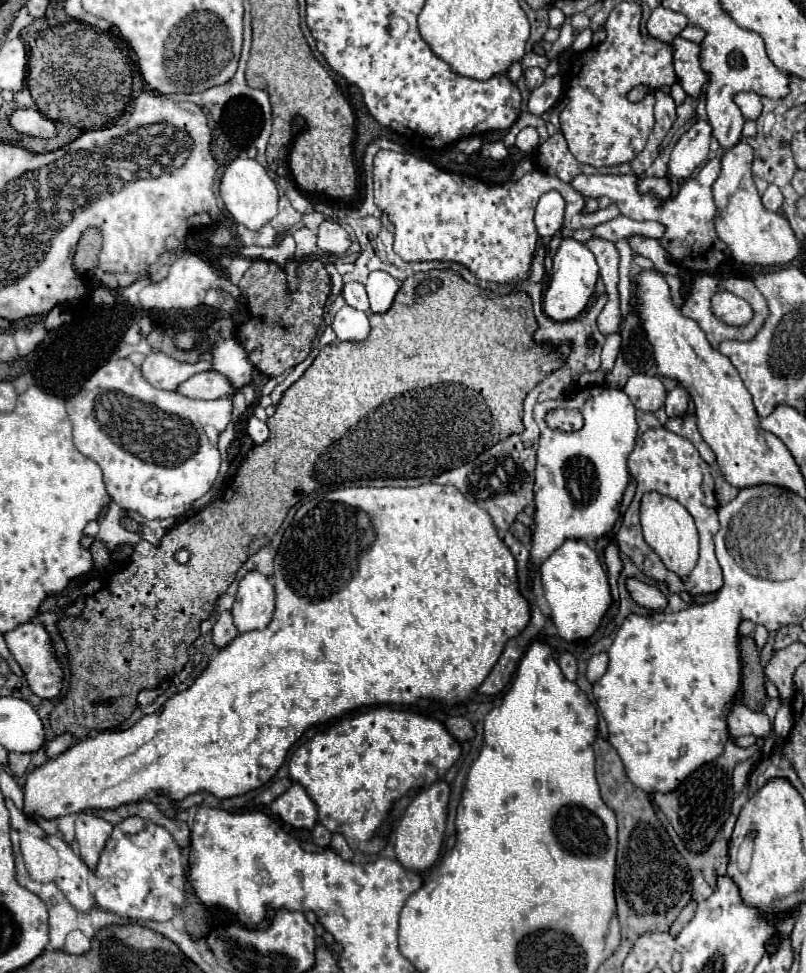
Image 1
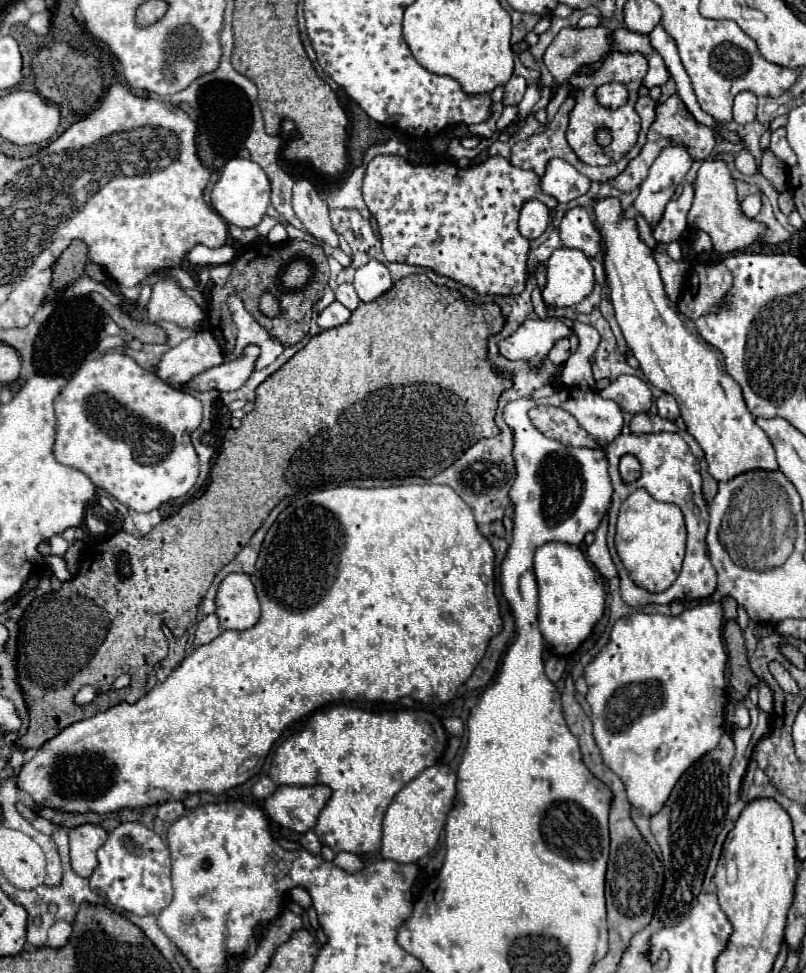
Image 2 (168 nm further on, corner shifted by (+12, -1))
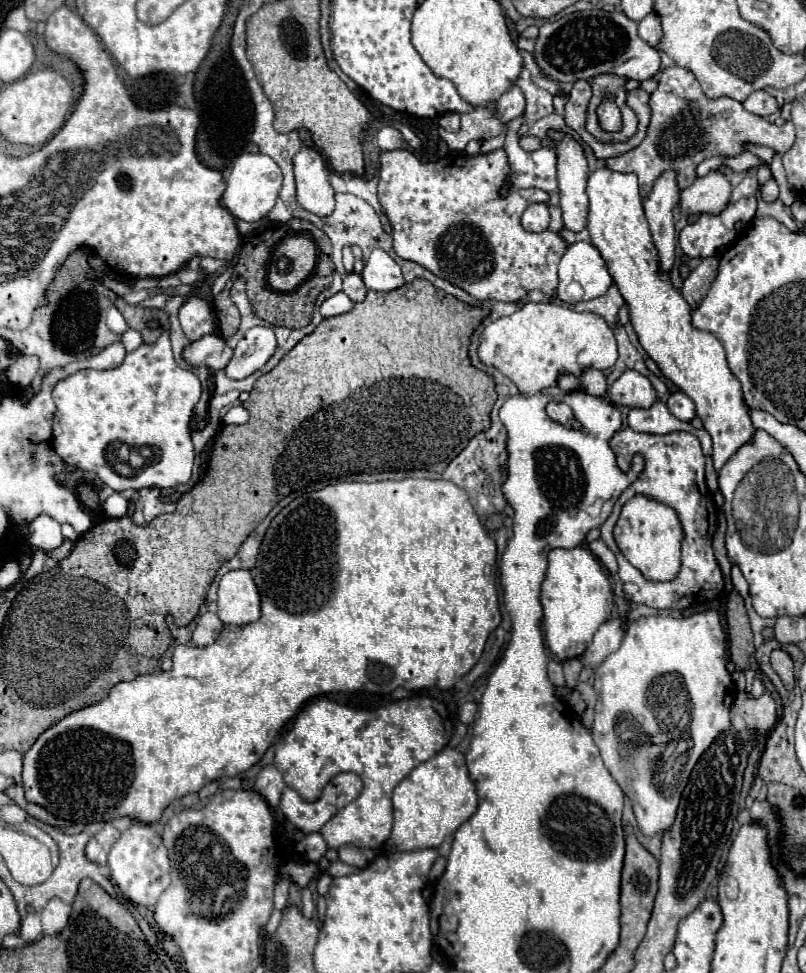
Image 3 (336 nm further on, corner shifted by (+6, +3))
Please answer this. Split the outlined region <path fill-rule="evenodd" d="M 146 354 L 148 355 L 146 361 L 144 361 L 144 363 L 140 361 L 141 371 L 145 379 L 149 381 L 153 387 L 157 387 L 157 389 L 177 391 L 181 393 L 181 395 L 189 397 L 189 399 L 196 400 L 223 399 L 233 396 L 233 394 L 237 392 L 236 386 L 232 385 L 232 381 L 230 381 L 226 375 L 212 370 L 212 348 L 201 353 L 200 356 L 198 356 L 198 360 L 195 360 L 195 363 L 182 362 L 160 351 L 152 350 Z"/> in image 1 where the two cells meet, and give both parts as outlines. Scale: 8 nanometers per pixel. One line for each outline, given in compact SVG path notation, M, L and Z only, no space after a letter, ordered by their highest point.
M213 349L198 356L195 363L182 362L160 351L148 351L146 361L140 361L145 379L157 389L177 391L179 385L200 372L212 370Z
M208 370L189 377L187 381L179 385L177 392L189 399L215 400L233 396L237 388L232 385L232 381L226 375Z

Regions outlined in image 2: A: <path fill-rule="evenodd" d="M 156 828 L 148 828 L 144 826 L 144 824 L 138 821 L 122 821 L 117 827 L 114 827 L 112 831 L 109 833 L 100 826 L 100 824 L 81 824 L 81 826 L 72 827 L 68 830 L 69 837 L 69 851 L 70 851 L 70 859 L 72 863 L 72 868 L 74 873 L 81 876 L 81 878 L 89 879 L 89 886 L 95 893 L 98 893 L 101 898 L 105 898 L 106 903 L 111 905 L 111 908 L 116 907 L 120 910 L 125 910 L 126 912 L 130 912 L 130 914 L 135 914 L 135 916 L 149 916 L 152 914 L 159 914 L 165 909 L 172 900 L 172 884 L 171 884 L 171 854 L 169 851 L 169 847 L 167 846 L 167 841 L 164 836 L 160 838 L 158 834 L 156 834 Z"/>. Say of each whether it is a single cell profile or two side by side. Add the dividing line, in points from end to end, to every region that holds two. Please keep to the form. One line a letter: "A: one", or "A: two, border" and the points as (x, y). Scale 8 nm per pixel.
A: two, border (107, 833), (106, 839), (96, 850), (97, 863), (88, 876), (89, 878)

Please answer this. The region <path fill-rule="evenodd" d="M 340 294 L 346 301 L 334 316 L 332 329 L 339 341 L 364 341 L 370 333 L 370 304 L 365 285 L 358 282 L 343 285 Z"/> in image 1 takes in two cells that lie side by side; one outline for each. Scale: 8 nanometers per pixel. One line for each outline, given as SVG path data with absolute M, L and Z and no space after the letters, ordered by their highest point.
M358 282L346 283L343 285L340 294L344 297L347 305L369 314L370 304L365 291L365 285Z
M345 304L334 316L332 329L339 341L364 341L370 333L369 314Z

